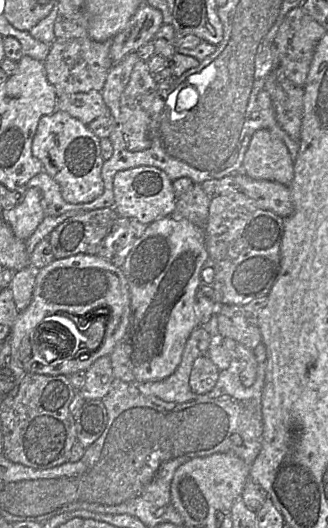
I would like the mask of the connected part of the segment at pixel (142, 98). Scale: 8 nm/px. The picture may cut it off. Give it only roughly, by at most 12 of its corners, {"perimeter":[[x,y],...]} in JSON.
{"perimeter":[[137,56],[119,101],[129,151],[150,146],[155,79]]}

